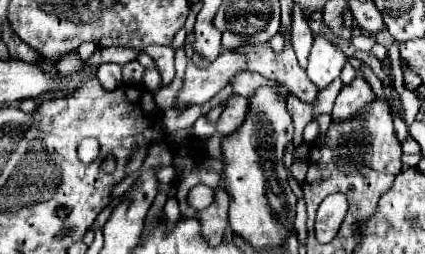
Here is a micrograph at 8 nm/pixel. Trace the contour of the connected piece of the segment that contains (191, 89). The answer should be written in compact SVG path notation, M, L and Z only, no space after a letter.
M225 50L207 68L197 68L195 64L189 64L183 78L183 86L179 88L179 94L175 100L175 106L209 102L219 90L227 86L231 76L243 70L245 70L245 60L241 60L241 56L229 50Z

